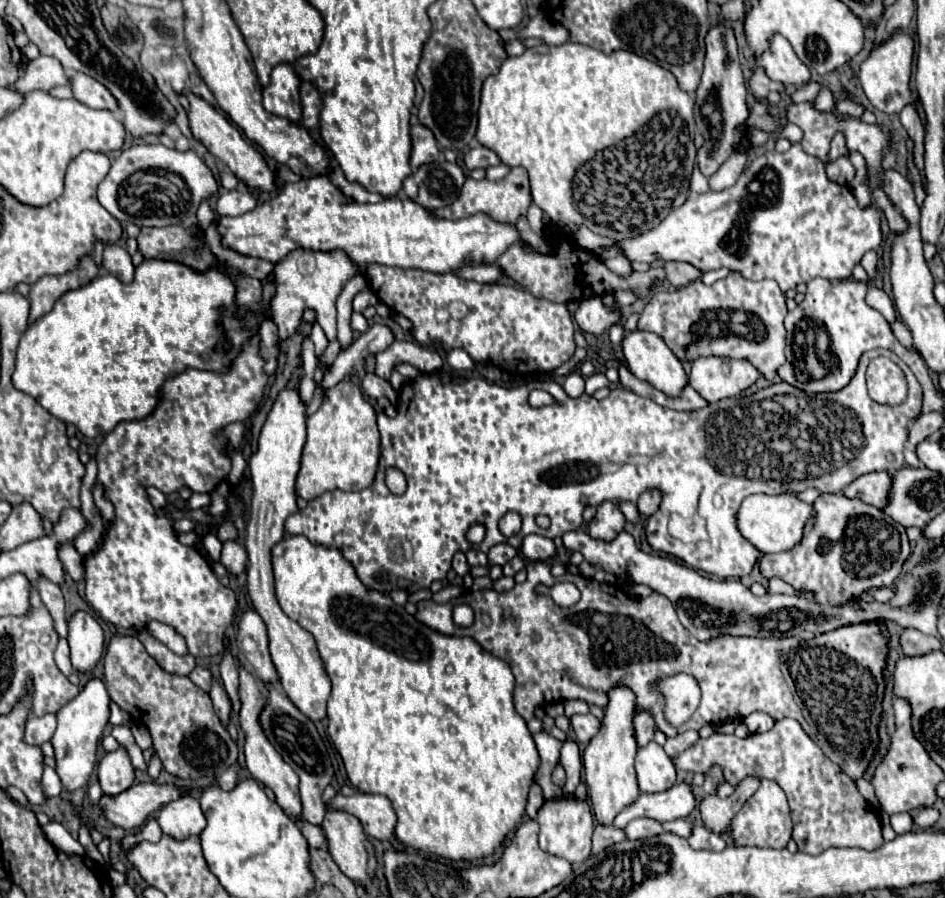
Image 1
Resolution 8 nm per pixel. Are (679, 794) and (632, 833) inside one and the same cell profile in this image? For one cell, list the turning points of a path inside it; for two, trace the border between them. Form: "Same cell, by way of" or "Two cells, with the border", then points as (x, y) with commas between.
Two cells, with the border (624, 829), (625, 826), (627, 826), (627, 824), (631, 822), (631, 820), (636, 820), (642, 817), (652, 818), (653, 820), (658, 820), (662, 823)

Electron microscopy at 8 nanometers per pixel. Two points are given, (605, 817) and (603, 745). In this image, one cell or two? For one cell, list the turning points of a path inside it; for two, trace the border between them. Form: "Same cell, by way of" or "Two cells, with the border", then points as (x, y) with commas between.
Same cell, by way of (603, 781)

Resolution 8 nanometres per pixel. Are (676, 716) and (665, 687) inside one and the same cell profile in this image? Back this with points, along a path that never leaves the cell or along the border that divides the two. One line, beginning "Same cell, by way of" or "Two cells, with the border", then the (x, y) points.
Same cell, by way of (679, 700)

